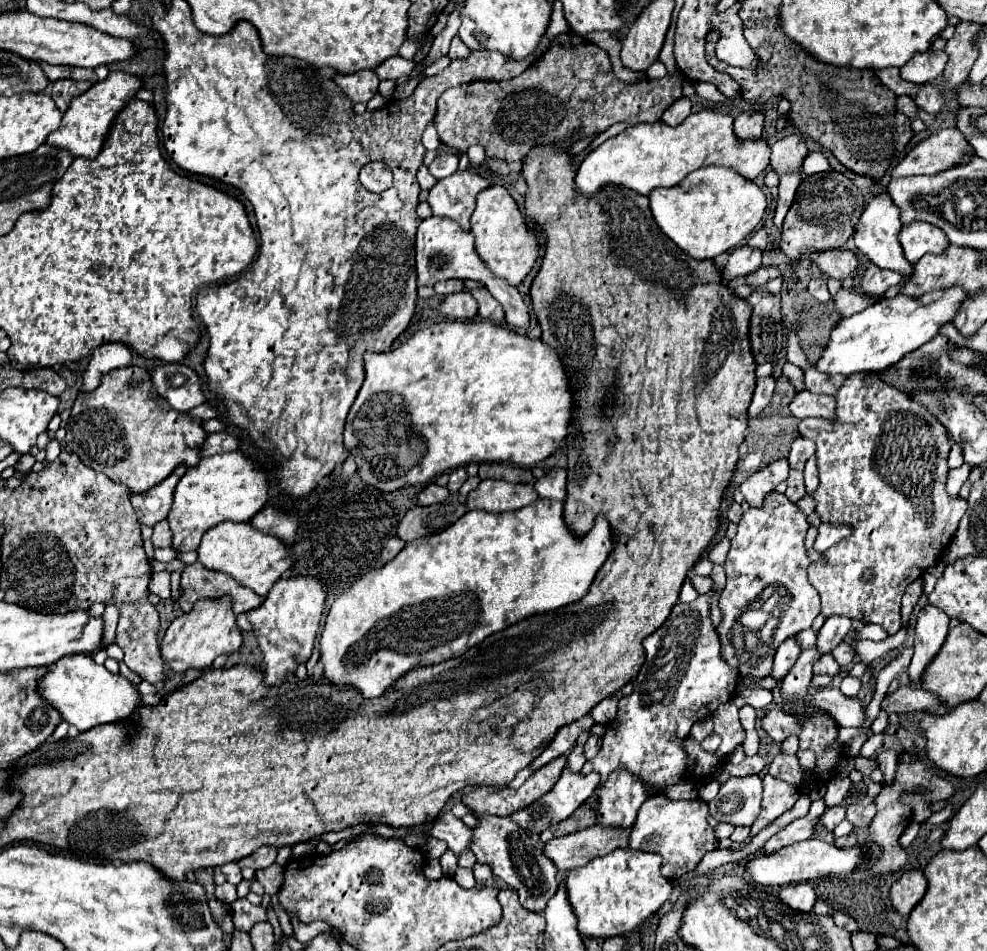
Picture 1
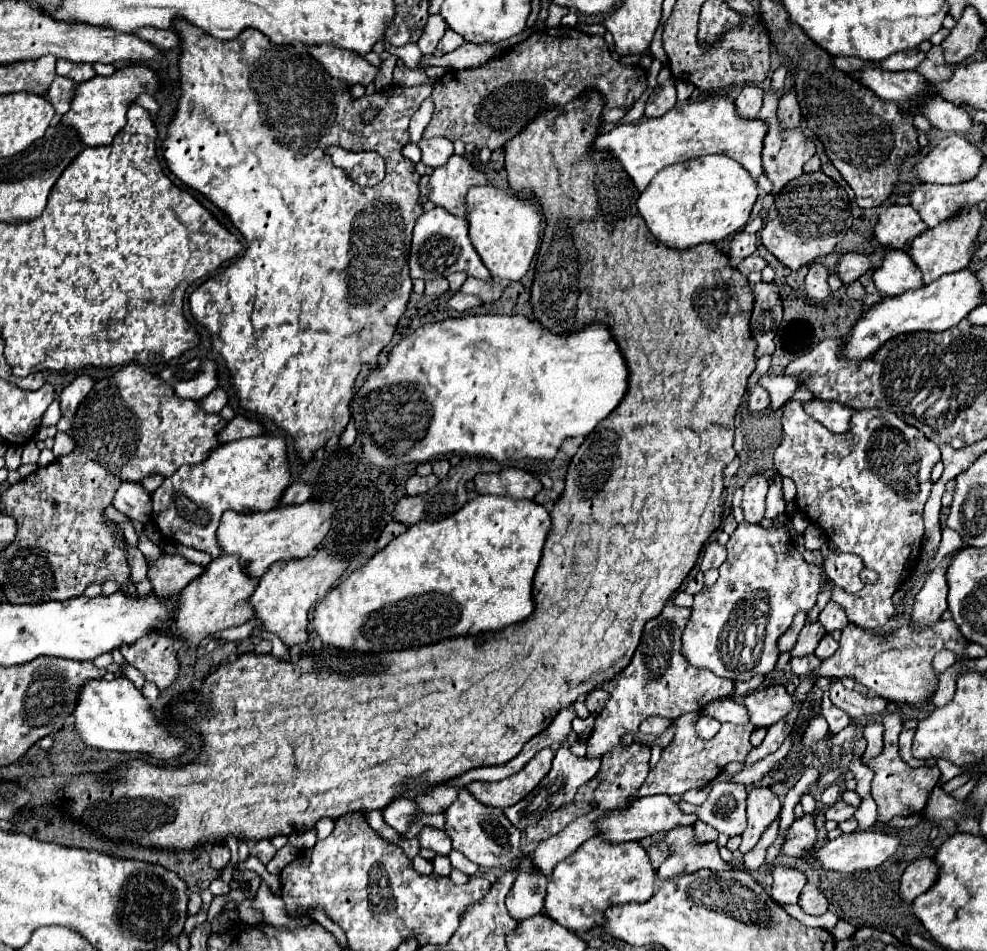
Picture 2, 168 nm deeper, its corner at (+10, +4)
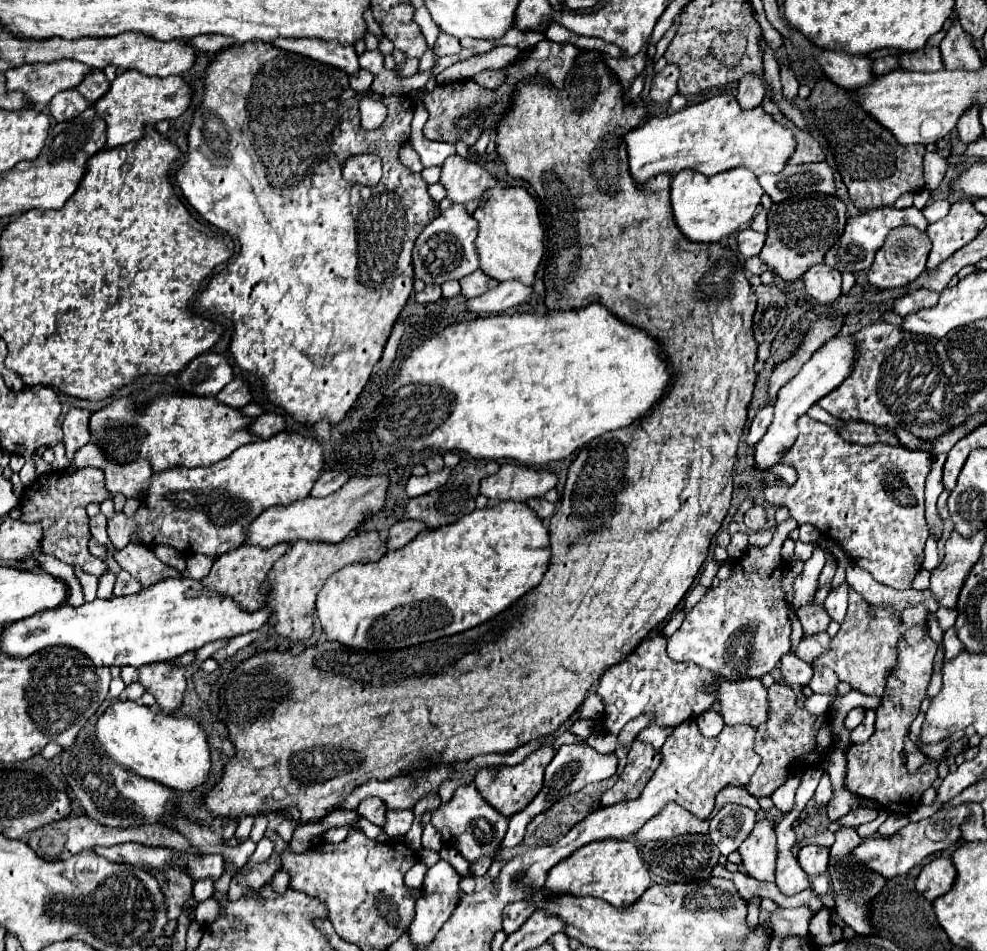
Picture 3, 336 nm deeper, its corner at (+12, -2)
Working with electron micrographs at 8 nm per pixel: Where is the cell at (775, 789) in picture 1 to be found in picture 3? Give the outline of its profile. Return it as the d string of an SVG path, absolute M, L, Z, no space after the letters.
M767 817L757 819L749 837L739 847L743 867L751 877L759 881L775 879L775 859L777 859L775 841L777 837L773 823Z

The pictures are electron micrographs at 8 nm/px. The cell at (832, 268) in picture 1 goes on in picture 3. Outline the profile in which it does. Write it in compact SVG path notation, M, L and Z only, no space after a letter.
M911 227L893 229L887 235L887 241L883 243L883 247L877 251L875 261L867 271L867 279L877 289L905 287L907 283L915 281L919 277L919 273L925 269L925 261L927 261L927 253L929 251L931 251L931 241L927 241L927 233L925 231L911 229Z

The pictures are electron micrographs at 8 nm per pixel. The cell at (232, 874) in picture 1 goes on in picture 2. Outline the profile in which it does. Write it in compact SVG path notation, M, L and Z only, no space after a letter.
M215 843L211 847L211 865L217 871L221 871L229 863L229 859L231 859L231 853L229 853L229 847L225 843Z

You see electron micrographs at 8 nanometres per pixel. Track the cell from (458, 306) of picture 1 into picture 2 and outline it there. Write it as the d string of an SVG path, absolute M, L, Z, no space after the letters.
M457 291L451 299L449 299L449 307L459 311L459 313L465 313L465 311L471 311L471 309L477 309L481 307L483 303L477 299L477 295L467 295L467 293L461 293Z

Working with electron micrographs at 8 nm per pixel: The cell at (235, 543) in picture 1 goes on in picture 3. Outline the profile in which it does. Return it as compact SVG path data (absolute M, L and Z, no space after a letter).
M359 477L347 481L339 491L323 499L305 497L303 501L295 501L289 507L265 509L247 525L245 543L259 545L261 549L271 549L279 543L293 545L299 539L305 539L309 543L339 543L363 521L367 513L375 513L383 507L385 491L387 477Z

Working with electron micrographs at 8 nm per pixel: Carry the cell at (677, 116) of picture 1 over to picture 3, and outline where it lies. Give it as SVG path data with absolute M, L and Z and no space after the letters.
M667 65L661 73L657 73L649 93L651 101L657 105L669 103L669 99L677 93L677 77L679 77L679 69L675 69L675 65Z

